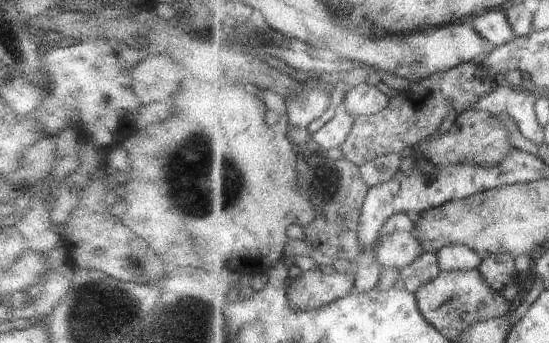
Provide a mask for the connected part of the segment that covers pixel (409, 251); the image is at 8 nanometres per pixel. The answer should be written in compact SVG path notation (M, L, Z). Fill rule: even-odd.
M397 230L383 237L379 245L378 261L385 268L401 269L416 261L421 254L419 239L408 230Z

